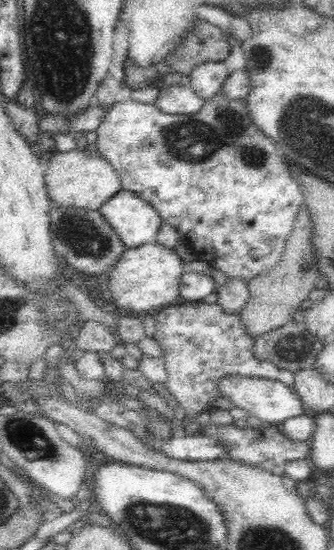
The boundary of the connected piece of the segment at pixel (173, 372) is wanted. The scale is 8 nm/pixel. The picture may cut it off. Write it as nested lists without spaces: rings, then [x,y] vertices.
[[[179,301],[168,306],[161,307],[154,314],[155,331],[153,331],[153,341],[161,347],[163,351],[167,379],[163,381],[165,389],[173,395],[177,407],[185,411],[186,421],[189,425],[194,424],[197,415],[211,411],[215,407],[217,399],[224,397],[220,384],[223,379],[234,376],[243,378],[258,378],[279,380],[286,383],[289,388],[294,388],[294,373],[285,369],[280,369],[269,359],[260,359],[255,356],[254,344],[255,336],[248,332],[241,319],[242,310],[226,312],[225,308],[215,303]]]

